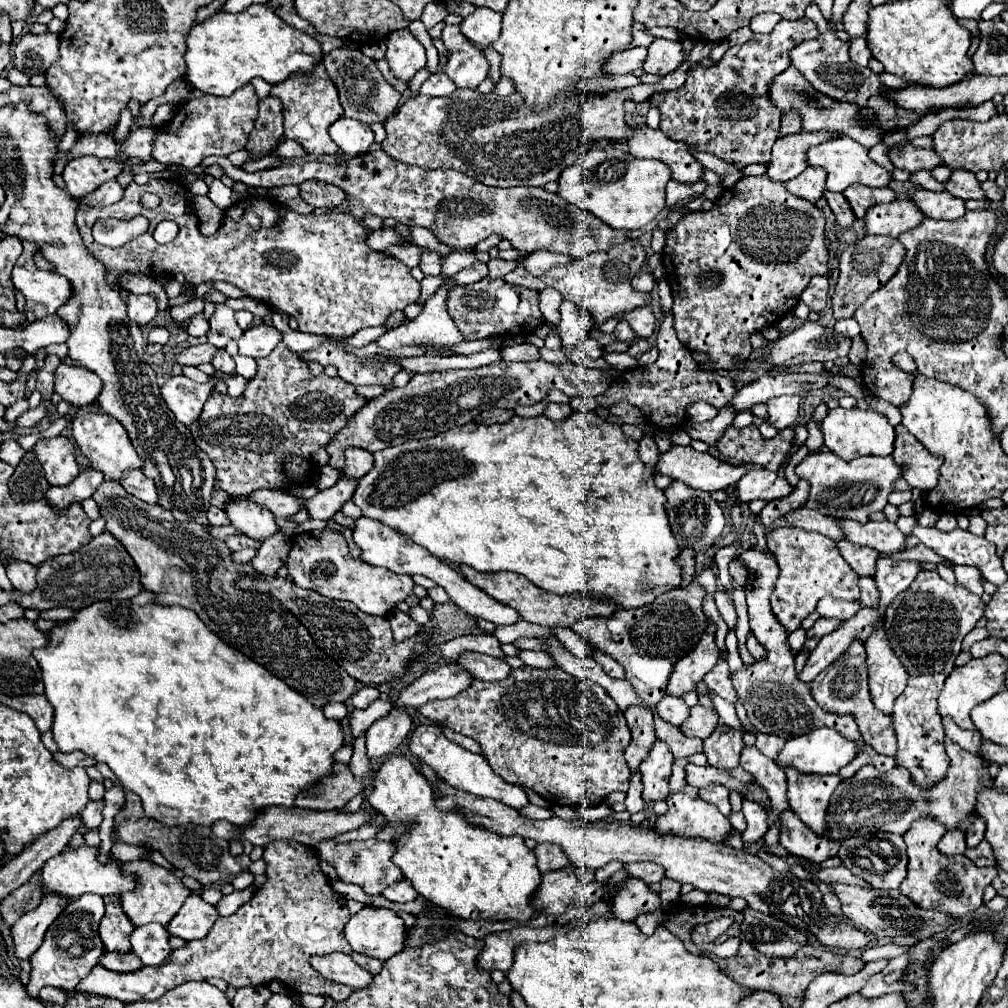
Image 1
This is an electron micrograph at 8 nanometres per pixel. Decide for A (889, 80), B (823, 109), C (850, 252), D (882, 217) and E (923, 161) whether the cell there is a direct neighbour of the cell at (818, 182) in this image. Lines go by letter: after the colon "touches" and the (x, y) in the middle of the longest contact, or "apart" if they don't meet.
A: apart
B: apart
C: apart
D: apart
E: apart

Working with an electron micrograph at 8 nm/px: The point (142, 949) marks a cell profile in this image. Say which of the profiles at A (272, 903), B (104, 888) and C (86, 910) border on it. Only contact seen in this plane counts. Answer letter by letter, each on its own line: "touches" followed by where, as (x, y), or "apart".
A: touches (159, 963)
B: apart
C: apart

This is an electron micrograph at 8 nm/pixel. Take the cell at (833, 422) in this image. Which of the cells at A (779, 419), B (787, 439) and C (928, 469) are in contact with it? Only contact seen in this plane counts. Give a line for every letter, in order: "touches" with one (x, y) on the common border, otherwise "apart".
A: apart
B: apart
C: touches (894, 440)

